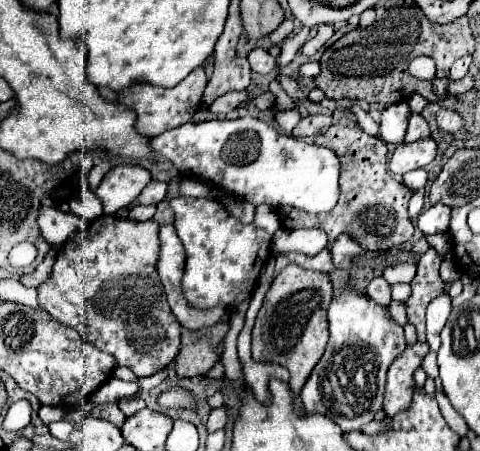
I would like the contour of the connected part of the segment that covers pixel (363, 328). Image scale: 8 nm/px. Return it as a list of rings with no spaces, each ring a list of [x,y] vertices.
[[[347,286],[339,296],[333,298],[329,306],[329,332],[331,332],[331,338],[327,342],[327,350],[317,362],[317,366],[313,368],[309,382],[305,382],[301,390],[301,402],[305,410],[319,412],[331,418],[335,424],[341,426],[343,432],[359,430],[361,426],[373,420],[375,412],[381,410],[387,368],[407,348],[403,328],[391,318],[389,310],[385,306],[379,306],[373,298],[369,298],[367,292]]]

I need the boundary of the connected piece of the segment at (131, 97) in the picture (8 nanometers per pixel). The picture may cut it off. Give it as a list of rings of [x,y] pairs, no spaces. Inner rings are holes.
[[[195,68],[185,80],[181,80],[181,84],[173,86],[173,88],[157,88],[157,86],[149,86],[149,84],[135,84],[131,88],[121,90],[119,102],[127,104],[129,108],[133,108],[137,112],[137,130],[145,136],[159,136],[165,130],[173,130],[179,124],[185,124],[187,120],[191,120],[191,116],[197,112],[203,90],[207,86],[207,78],[203,68]]]

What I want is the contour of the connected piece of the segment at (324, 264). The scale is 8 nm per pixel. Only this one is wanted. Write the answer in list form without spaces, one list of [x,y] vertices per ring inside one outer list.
[[[325,248],[323,252],[315,254],[315,256],[307,256],[307,254],[301,254],[301,252],[283,252],[283,256],[289,258],[289,262],[293,264],[299,264],[303,268],[309,268],[309,270],[321,270],[321,272],[333,272],[333,262],[331,262],[331,254],[329,254],[329,248]]]

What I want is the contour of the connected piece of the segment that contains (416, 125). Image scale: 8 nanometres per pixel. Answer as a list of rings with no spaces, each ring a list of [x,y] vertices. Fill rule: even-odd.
[[[413,114],[405,134],[405,142],[417,142],[423,138],[429,138],[429,124],[419,114]]]

